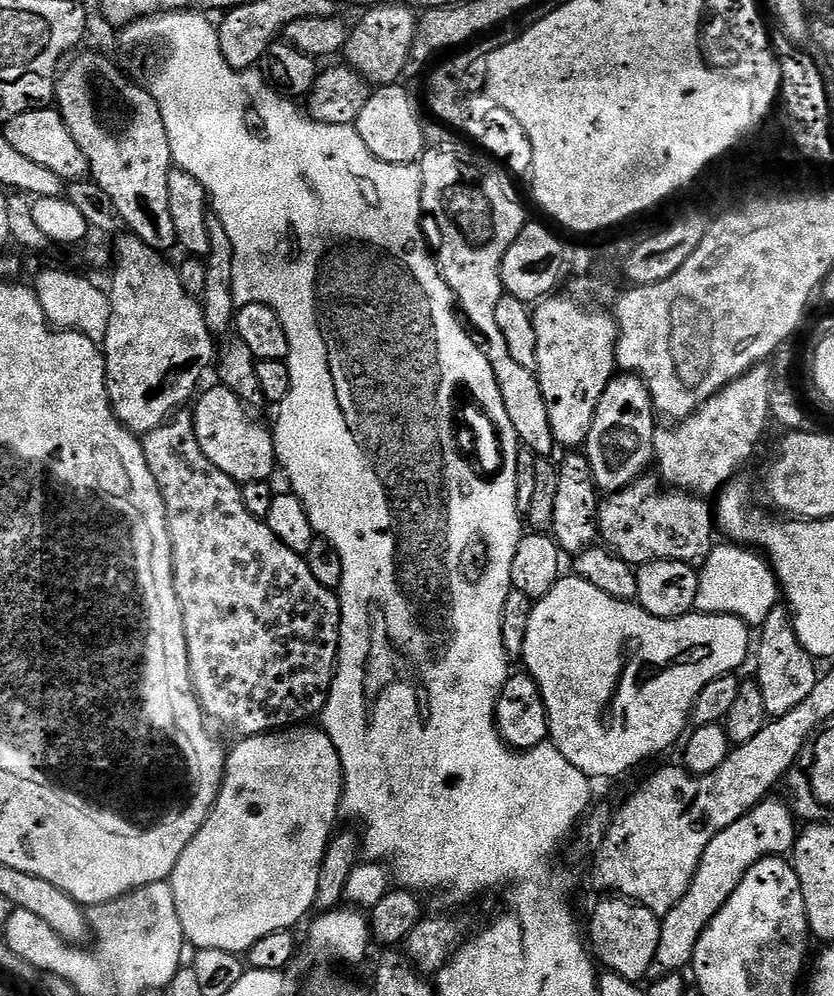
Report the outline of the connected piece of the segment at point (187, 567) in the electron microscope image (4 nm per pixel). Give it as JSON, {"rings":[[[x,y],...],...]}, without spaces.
{"rings":[[[181,410],[169,419],[167,424],[158,426],[152,432],[147,433],[142,440],[144,453],[146,454],[146,466],[150,466],[150,474],[154,474],[154,482],[158,482],[158,490],[162,494],[162,502],[166,506],[166,514],[168,515],[168,533],[170,534],[170,542],[172,543],[172,569],[174,570],[174,594],[178,594],[178,606],[182,606],[182,626],[186,634],[186,650],[188,651],[188,669],[190,670],[190,678],[192,679],[192,688],[196,691],[196,697],[200,703],[200,709],[204,711],[205,717],[213,725],[217,724],[220,728],[225,728],[228,732],[233,732],[236,738],[245,736],[263,736],[266,732],[275,732],[277,730],[287,730],[293,726],[304,726],[323,713],[326,702],[328,701],[328,692],[332,688],[332,679],[336,677],[336,657],[340,654],[340,597],[335,591],[326,586],[322,586],[322,582],[318,582],[318,578],[314,578],[314,574],[310,574],[310,566],[307,559],[301,553],[290,550],[290,546],[282,546],[282,542],[278,542],[278,538],[274,534],[274,530],[270,530],[270,526],[258,518],[254,518],[254,514],[250,514],[250,510],[246,510],[246,502],[242,502],[242,494],[240,493],[241,485],[236,483],[234,478],[230,478],[230,474],[222,474],[222,470],[218,470],[218,466],[214,466],[214,462],[210,462],[210,458],[206,458],[206,454],[202,454],[202,446],[198,446],[198,438],[194,434],[194,418],[191,411]]]}

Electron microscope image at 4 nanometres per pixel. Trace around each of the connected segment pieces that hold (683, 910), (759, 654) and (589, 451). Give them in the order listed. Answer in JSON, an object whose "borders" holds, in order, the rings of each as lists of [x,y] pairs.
{"borders":[[[[772,799],[759,800],[746,815],[726,826],[726,830],[719,832],[710,846],[706,846],[692,884],[686,894],[682,894],[682,902],[678,902],[678,906],[674,906],[674,910],[667,912],[661,919],[658,954],[654,965],[657,973],[676,974],[691,965],[694,946],[698,946],[702,930],[706,930],[714,914],[726,906],[726,898],[738,890],[738,882],[742,882],[750,866],[771,856],[784,858],[791,853],[798,835],[797,817],[785,801],[783,804],[780,800]]],[[[777,606],[766,618],[766,622],[759,625],[760,645],[755,645],[754,660],[756,656],[756,673],[754,679],[757,686],[762,690],[762,702],[766,706],[769,717],[775,718],[782,714],[790,714],[794,706],[799,706],[803,700],[814,694],[814,686],[818,679],[816,672],[817,661],[798,642],[796,628],[792,624],[792,614],[787,607]]],[[[613,375],[606,390],[602,390],[602,398],[598,398],[598,410],[594,410],[594,422],[590,422],[590,436],[582,445],[582,451],[590,462],[592,481],[601,493],[621,492],[649,471],[654,460],[654,434],[657,427],[657,413],[652,407],[648,388],[640,377]]]]}

